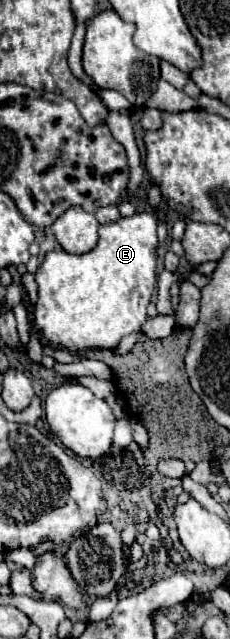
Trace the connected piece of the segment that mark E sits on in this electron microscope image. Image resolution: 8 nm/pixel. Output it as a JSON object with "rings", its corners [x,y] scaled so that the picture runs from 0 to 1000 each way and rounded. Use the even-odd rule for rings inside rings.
{"rings":[[[604,332],[570,341],[457,351],[430,360],[422,385],[352,401],[291,397],[283,391],[213,394],[152,429],[152,441],[152,510],[222,538],[300,554],[343,554],[352,548],[500,548],[535,526],[622,510],[639,476],[683,451],[683,341],[665,335]]]}

